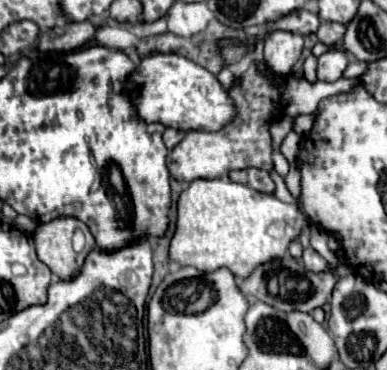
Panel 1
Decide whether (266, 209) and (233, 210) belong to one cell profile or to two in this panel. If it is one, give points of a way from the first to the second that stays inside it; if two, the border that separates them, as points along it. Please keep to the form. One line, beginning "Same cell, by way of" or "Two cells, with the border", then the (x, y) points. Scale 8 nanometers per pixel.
Same cell, by way of (250, 209)

